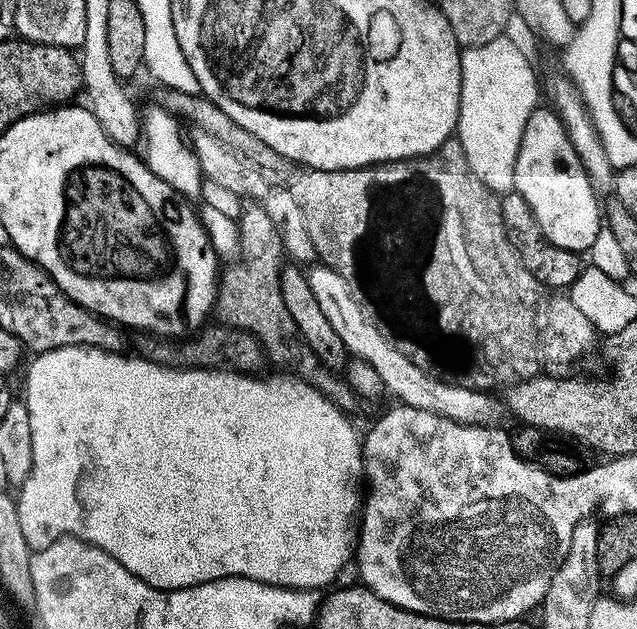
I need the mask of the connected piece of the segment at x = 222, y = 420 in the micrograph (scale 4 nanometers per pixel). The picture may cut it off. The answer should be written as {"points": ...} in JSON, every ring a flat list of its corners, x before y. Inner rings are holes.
{"points":[[70,346,69,348,55,348,49,352,41,352,35,357,36,360,28,368,28,381,24,384,23,403,28,405,30,414,30,434,34,442,35,461,38,461,38,467,33,466,30,474,19,485,19,499,32,504,36,500,37,506,42,509,42,520,48,526,49,541,58,539,59,536,71,534,78,536,89,544,98,546,106,554,110,554,122,566,138,578,142,578,150,586,161,588,163,592,169,592,175,588,189,588,198,586,206,582,214,582,222,578,231,576,241,576,257,580,263,584,273,584,275,588,295,588,297,590,321,590,327,589,332,579,343,570,353,559,354,553,358,547,358,517,362,512,362,481,364,480,364,446,362,443,362,432,352,425,352,420,339,408,337,401,333,397,319,393,318,390,310,386,310,383,303,380,302,377,293,374,291,371,280,372,277,376,268,376,263,380,260,374,249,374,246,371,233,370,228,366,215,368,169,368,166,365,158,365,152,361,141,358,136,354,124,356,120,352,103,352,100,348,83,348,82,346],[168,528,168,548,164,548,164,531]]}

